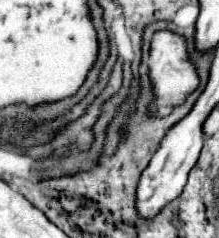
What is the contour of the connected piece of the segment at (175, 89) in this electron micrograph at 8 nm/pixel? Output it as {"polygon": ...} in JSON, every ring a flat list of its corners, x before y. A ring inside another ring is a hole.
{"polygon":[[158,32,152,38,152,50,150,50,150,78,156,90,156,102,154,102,154,110,166,112,172,106,178,106,180,102,184,102,184,98,196,90,198,86,198,76,194,70,194,64,188,60,186,54,186,42,184,38,180,38,178,34,172,32]]}

